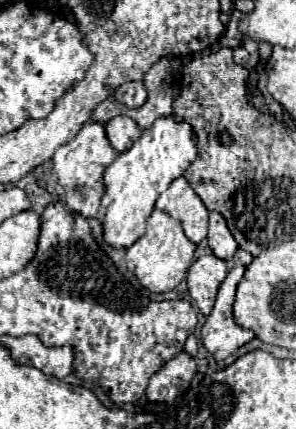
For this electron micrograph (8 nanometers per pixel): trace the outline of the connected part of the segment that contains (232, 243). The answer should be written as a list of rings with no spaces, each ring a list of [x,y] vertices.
[[[210,212],[210,226],[208,226],[208,244],[212,248],[212,252],[222,258],[222,260],[230,260],[238,248],[234,236],[230,234],[226,220],[222,218],[222,214],[218,212]]]

